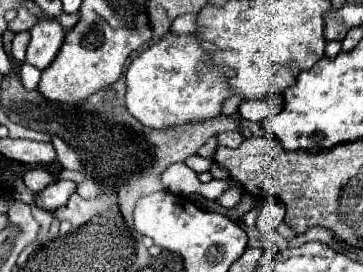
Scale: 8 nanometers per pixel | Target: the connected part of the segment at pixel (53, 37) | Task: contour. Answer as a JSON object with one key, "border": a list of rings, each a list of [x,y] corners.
{"border":[[[42,19],[30,29],[30,45],[26,51],[26,61],[36,65],[38,69],[48,67],[64,41],[66,33],[58,19]]]}

